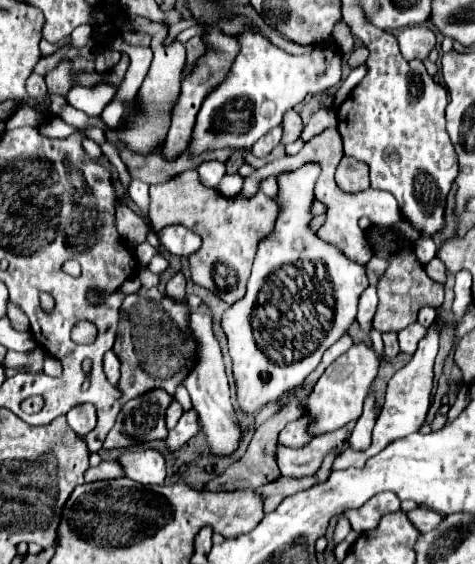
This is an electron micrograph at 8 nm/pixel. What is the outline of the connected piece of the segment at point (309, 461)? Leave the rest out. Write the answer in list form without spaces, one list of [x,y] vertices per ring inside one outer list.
[[[349,422],[337,432],[317,434],[307,446],[301,446],[301,448],[287,448],[277,444],[275,460],[281,476],[293,476],[293,478],[313,476],[327,454],[341,452],[349,446],[349,434],[353,426],[355,422]]]

